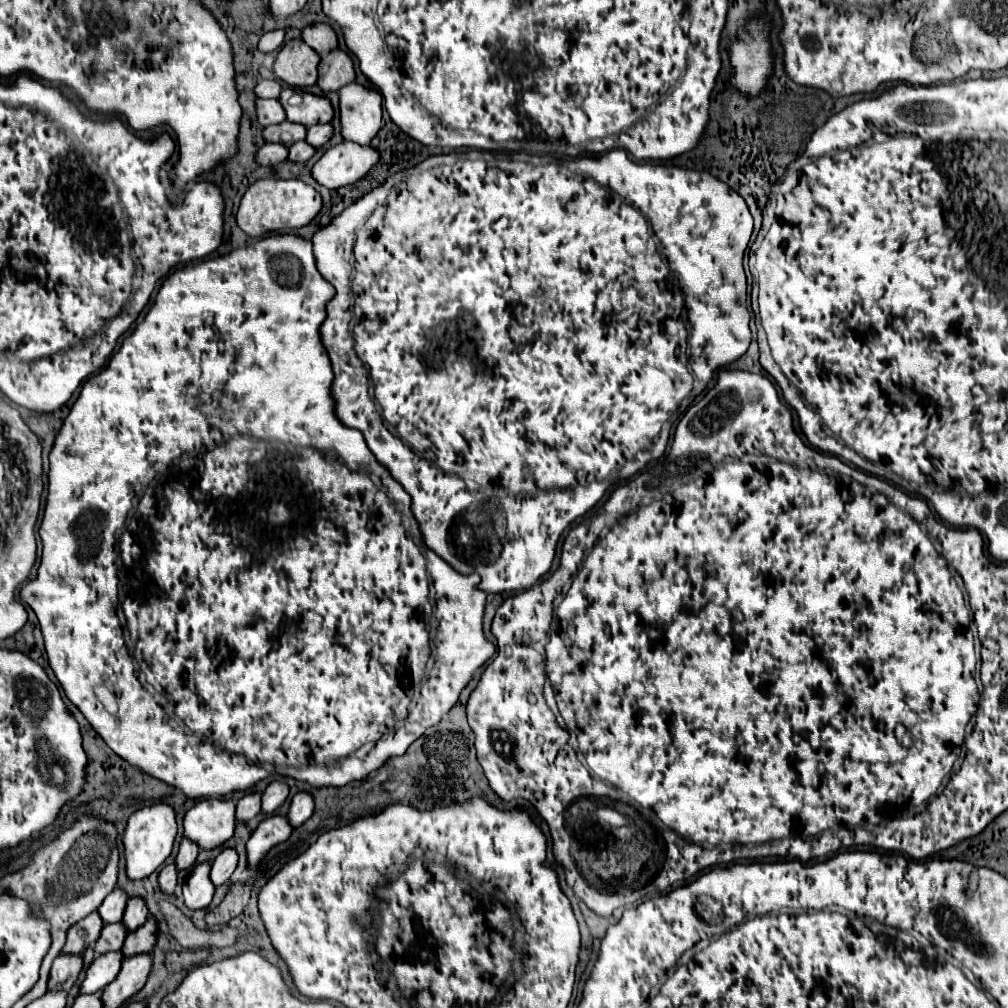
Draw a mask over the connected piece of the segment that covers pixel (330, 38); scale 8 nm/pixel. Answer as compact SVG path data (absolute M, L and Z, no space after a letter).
M318 22L318 24L310 24L302 30L302 40L312 46L314 52L318 52L320 56L332 52L338 48L338 38L336 38L336 32L324 24L324 22Z

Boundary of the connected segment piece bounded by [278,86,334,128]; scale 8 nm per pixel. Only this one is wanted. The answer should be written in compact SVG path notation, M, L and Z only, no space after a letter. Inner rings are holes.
M288 86L280 92L278 102L284 106L286 120L302 124L306 128L314 126L314 124L328 124L332 120L332 116L334 116L334 108L326 98L308 94L304 90L294 90L294 88L288 88ZM292 94L302 94L302 104L300 106L290 106L288 104L288 98Z

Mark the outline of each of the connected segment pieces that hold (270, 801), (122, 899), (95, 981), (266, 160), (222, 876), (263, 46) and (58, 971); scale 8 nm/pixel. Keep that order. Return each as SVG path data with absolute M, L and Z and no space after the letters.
M272 782L262 792L262 814L274 814L286 800L288 786L284 782Z
M116 888L100 906L98 906L98 914L102 918L104 924L112 924L112 922L120 922L122 914L124 914L124 906L128 902L128 896L124 894L124 890Z
M108 952L108 954L96 956L90 968L86 970L84 982L80 984L80 994L94 994L104 990L104 986L108 986L116 978L116 974L120 972L120 966L122 966L120 952Z
M264 144L260 150L256 150L256 162L262 166L274 166L288 158L288 148L282 144Z
M226 848L222 850L214 862L212 862L212 870L210 870L210 878L212 878L212 884L218 888L222 884L226 884L232 876L232 872L236 870L236 864L238 864L238 854L236 850L232 848Z
M274 30L274 32L266 32L260 42L258 42L258 50L262 54L268 54L268 52L274 52L282 46L282 40L284 40L284 30Z
M58 956L52 964L50 978L48 978L48 990L64 990L68 992L72 984L76 982L78 974L82 970L82 956Z

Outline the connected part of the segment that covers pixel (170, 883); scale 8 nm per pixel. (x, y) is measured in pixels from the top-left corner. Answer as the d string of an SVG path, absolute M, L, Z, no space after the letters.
M168 864L168 866L162 868L162 872L158 874L158 888L166 896L174 894L174 888L176 888L176 868L174 868L174 864Z

